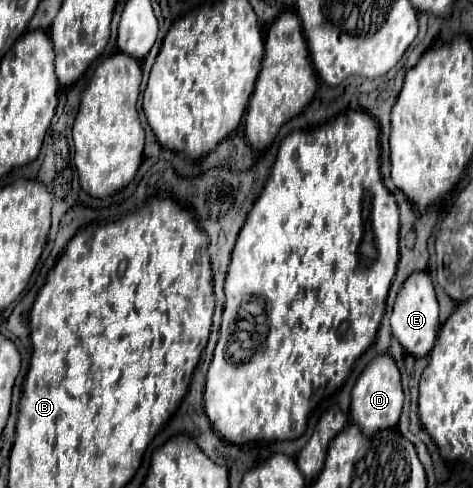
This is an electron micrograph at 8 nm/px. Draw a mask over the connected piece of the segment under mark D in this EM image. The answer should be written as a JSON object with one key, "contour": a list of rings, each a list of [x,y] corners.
{"contour":[[[390,354],[376,356],[358,376],[352,388],[352,404],[350,404],[350,418],[364,434],[378,432],[382,428],[392,428],[398,424],[400,412],[404,404],[404,392],[400,384],[400,372]]]}

